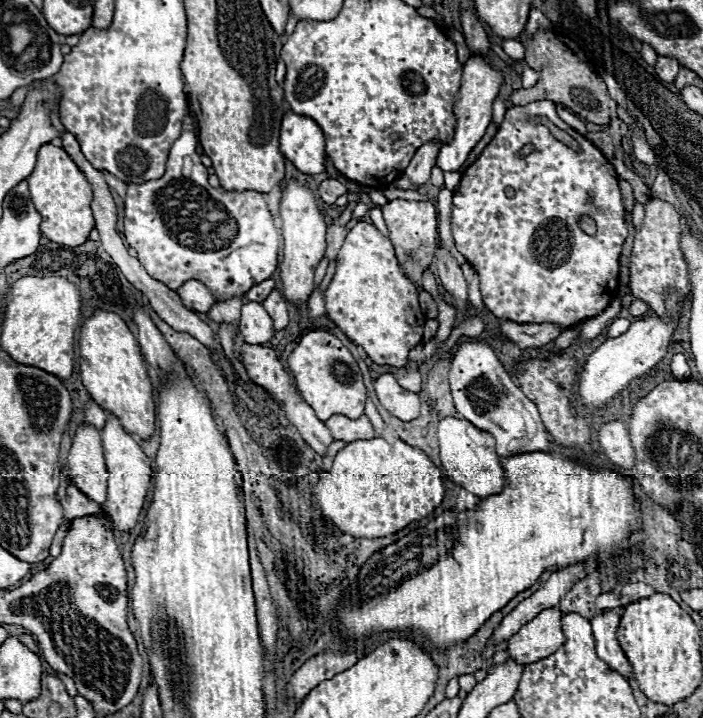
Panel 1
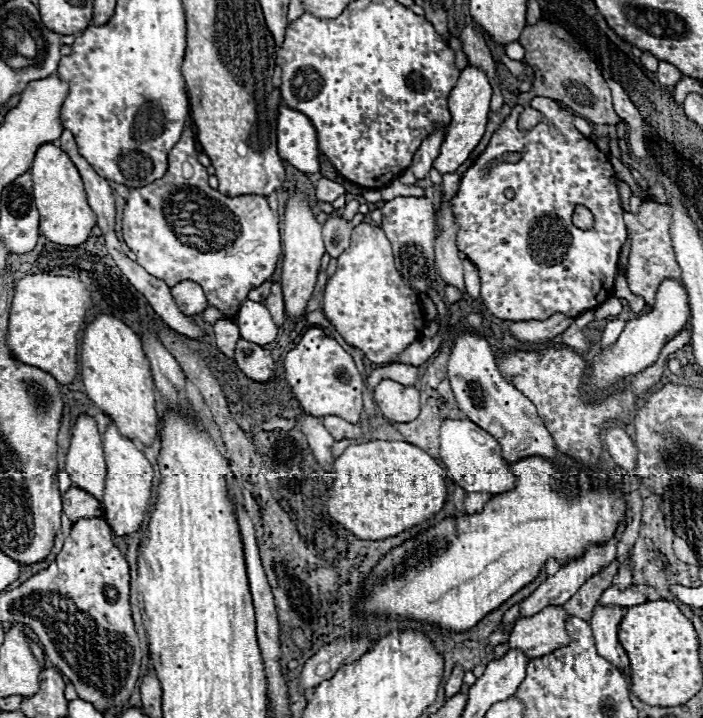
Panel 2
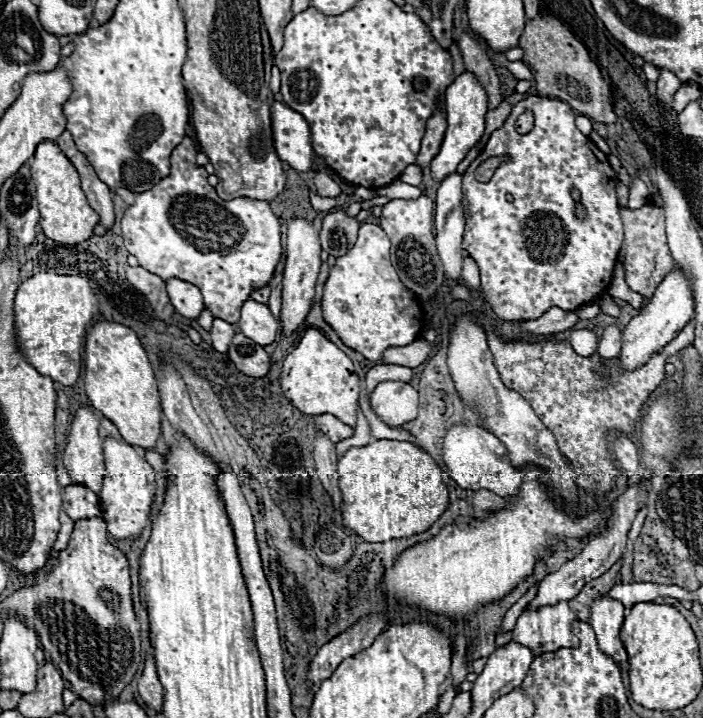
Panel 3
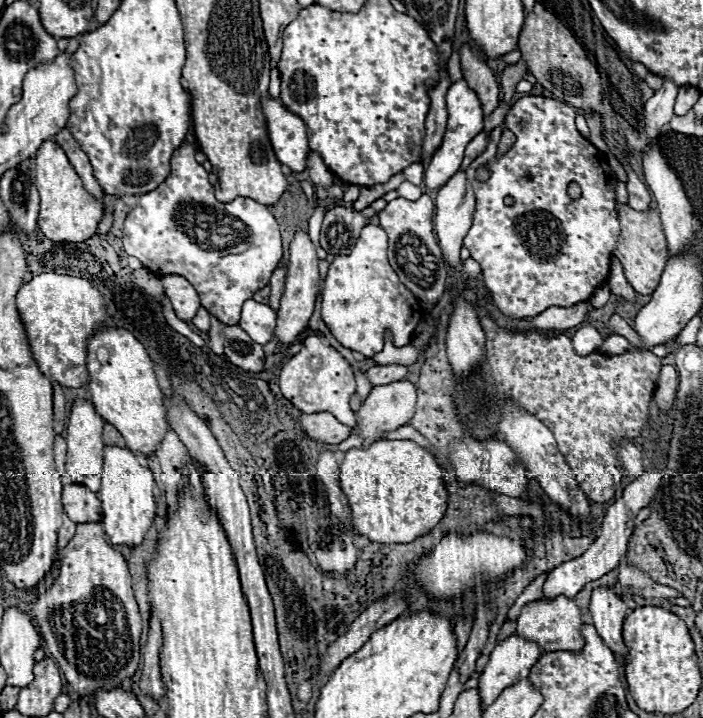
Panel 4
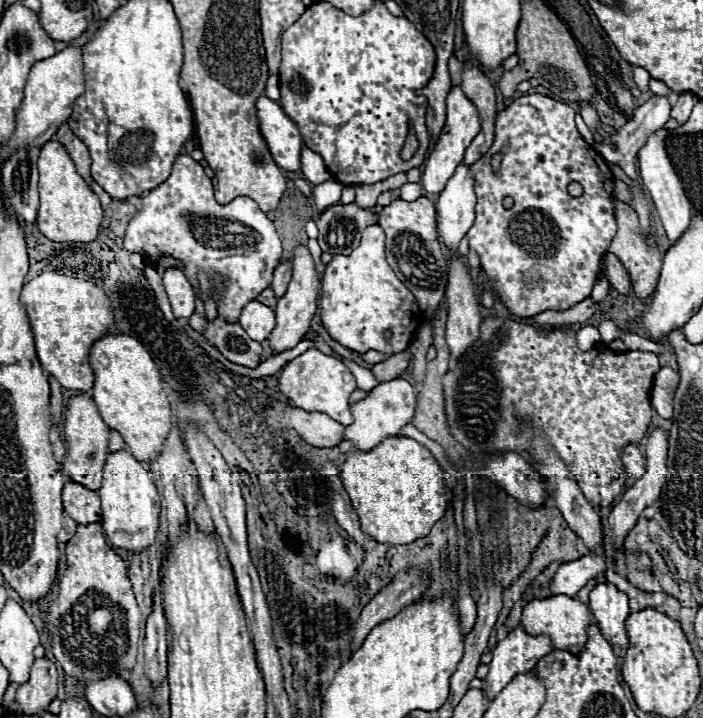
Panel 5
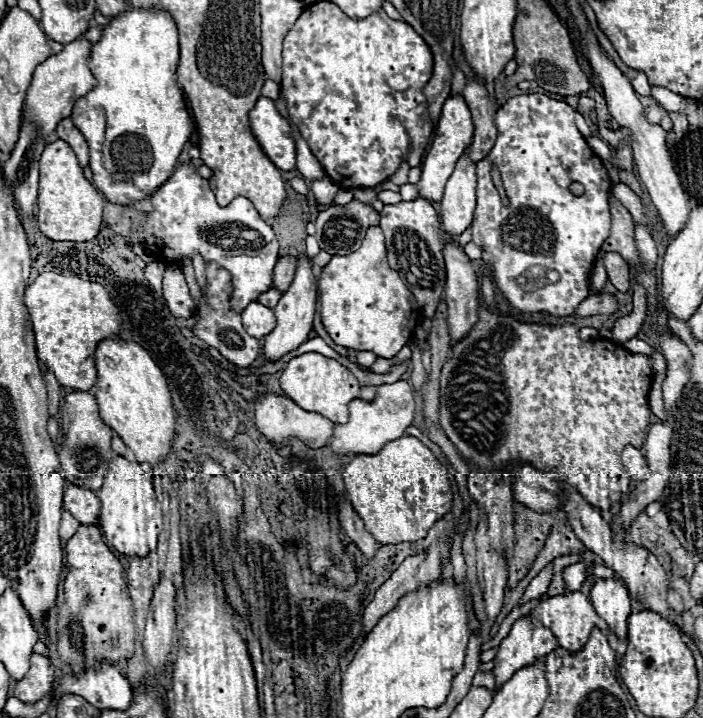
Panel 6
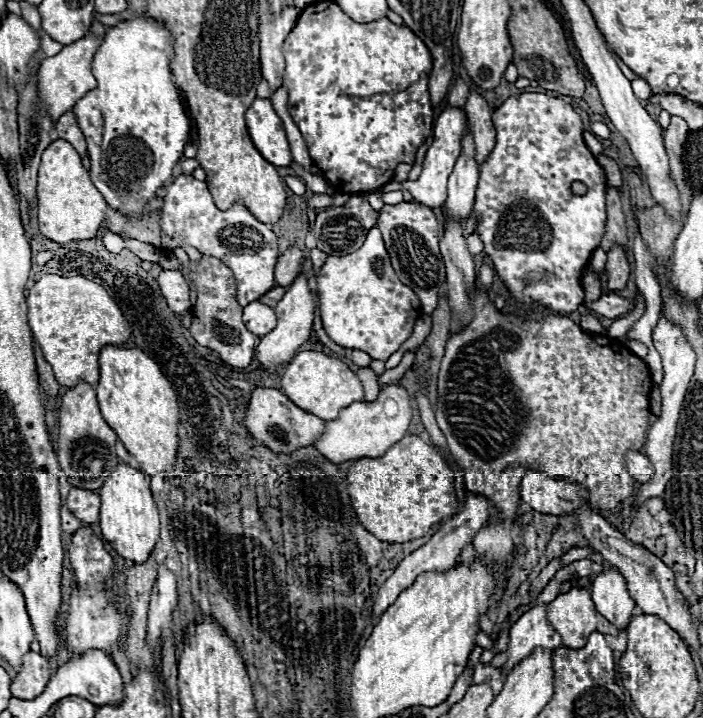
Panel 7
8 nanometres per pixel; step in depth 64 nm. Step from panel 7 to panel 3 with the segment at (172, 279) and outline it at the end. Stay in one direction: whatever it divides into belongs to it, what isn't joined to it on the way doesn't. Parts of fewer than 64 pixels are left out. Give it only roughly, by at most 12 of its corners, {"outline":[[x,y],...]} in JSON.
{"outline":[[166,282],[170,302],[190,320],[204,310],[198,286]]}

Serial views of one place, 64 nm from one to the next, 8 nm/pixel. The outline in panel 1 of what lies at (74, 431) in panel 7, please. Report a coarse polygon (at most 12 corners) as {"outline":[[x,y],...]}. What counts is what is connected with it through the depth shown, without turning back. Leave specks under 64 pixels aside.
{"outline":[[80,424],[68,474],[90,500],[106,502],[96,428]]}

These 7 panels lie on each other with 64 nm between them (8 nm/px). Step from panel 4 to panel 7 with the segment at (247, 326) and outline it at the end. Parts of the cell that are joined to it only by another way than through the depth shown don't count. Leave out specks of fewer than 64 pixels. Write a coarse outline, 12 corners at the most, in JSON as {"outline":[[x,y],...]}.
{"outline":[[260,302],[244,306],[242,320],[256,336],[274,330],[276,314]]}

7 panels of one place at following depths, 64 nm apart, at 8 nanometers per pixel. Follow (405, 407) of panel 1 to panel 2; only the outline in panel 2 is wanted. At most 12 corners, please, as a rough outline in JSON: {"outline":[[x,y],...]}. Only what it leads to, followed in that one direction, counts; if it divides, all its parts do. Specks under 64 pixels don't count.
{"outline":[[384,378],[376,406],[390,422],[414,420],[418,390]]}

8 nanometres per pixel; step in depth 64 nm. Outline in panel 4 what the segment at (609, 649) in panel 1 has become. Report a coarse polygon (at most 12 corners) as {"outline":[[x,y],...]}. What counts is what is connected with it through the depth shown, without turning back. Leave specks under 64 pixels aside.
{"outline":[[608,588],[590,600],[592,624],[602,642],[624,658],[626,604]]}

